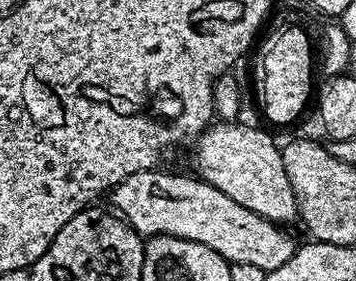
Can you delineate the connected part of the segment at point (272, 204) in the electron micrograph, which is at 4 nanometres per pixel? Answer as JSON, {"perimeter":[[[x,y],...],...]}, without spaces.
{"perimeter":[[[212,123],[199,134],[194,142],[195,169],[204,181],[208,181],[217,191],[225,191],[233,203],[249,207],[257,215],[267,217],[276,225],[286,226],[287,221],[295,221],[299,208],[289,187],[289,175],[285,175],[282,148],[263,129],[255,125],[235,125],[239,123]]]}

